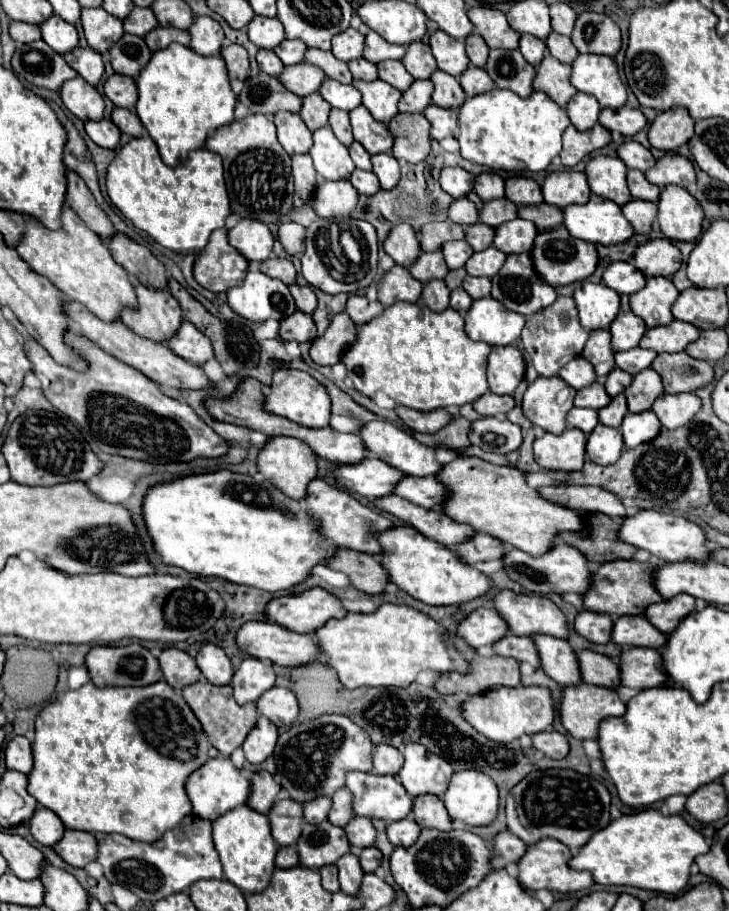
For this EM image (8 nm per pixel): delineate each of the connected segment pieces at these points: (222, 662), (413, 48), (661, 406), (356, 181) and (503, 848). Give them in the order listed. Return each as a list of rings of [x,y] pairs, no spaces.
[[[207,643],[197,653],[197,665],[211,685],[229,685],[233,679],[233,665],[225,651],[213,643]]]
[[[415,41],[407,47],[407,55],[403,57],[405,69],[413,75],[413,79],[429,79],[433,71],[437,71],[435,57],[427,43]]]
[[[663,393],[651,407],[651,411],[659,417],[661,425],[667,429],[679,429],[687,425],[699,409],[701,399],[695,393],[679,393],[679,395]]]
[[[355,169],[353,175],[349,177],[349,181],[353,183],[353,187],[361,193],[361,195],[375,195],[381,185],[379,185],[379,179],[373,171],[361,171],[361,169]]]
[[[503,831],[493,841],[493,869],[505,869],[509,863],[517,863],[527,851],[527,845],[513,833]]]

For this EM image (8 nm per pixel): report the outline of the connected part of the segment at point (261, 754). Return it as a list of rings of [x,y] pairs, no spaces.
[[[259,717],[257,725],[253,727],[253,733],[249,733],[249,737],[243,743],[243,751],[249,763],[263,763],[275,749],[277,743],[277,727],[267,719],[267,717]]]

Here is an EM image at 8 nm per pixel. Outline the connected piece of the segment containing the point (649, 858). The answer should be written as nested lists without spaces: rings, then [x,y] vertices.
[[[643,809],[633,815],[623,815],[597,831],[587,845],[569,861],[575,871],[589,871],[595,883],[601,885],[631,885],[639,889],[679,895],[689,877],[697,855],[709,851],[705,837],[695,831],[679,815],[661,815],[657,809]]]

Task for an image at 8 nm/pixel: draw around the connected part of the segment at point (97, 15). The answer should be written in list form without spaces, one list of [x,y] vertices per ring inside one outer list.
[[[83,9],[81,11],[81,25],[85,31],[85,39],[91,49],[99,51],[101,55],[109,53],[109,49],[123,37],[123,21],[105,13],[105,9]]]

